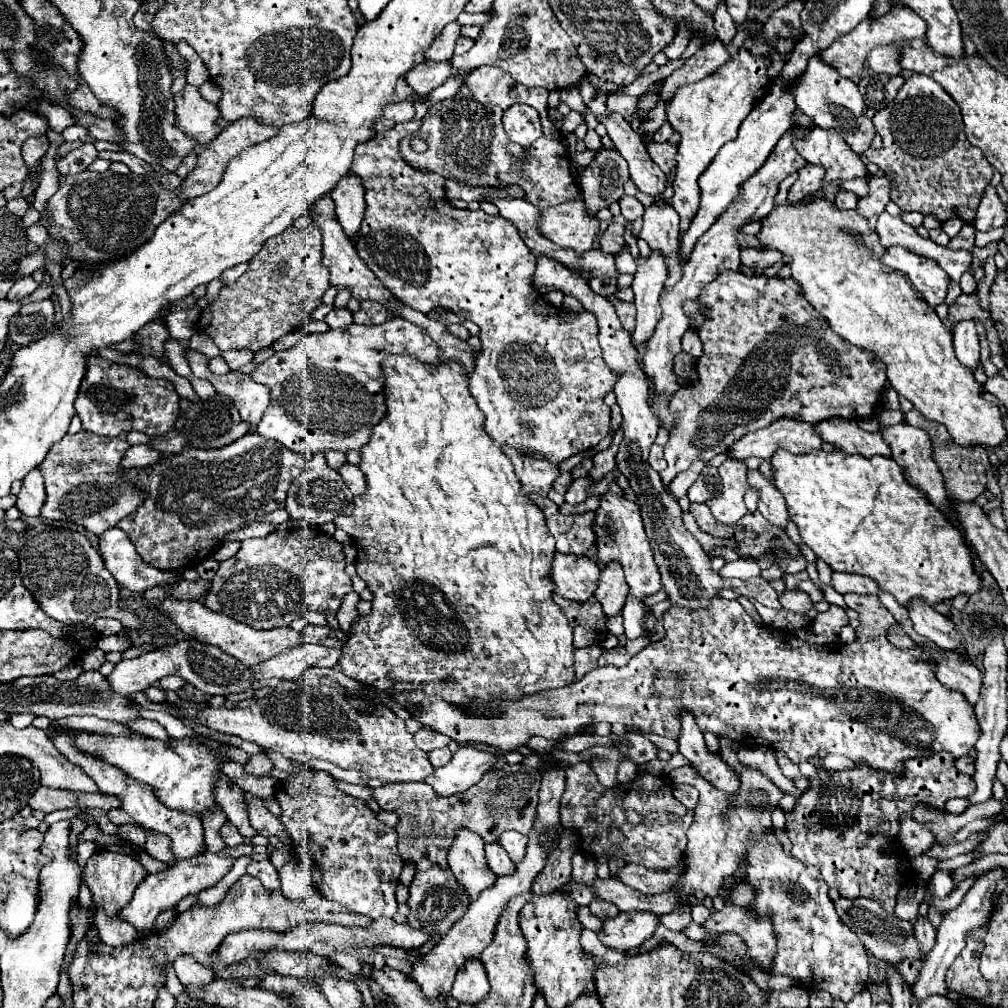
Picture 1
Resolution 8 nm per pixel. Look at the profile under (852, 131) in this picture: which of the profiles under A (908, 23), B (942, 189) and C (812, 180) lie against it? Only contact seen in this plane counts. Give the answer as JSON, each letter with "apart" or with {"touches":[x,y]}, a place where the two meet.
{"A":{"touches":[834,68]},"B":{"touches":[873,126]},"C":"apart"}

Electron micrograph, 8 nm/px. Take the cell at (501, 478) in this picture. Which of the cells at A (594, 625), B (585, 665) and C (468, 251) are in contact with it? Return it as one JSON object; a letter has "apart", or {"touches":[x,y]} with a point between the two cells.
{"A":{"touches":[566,617]},"B":{"touches":[573,665]},"C":{"touches":[482,413]}}

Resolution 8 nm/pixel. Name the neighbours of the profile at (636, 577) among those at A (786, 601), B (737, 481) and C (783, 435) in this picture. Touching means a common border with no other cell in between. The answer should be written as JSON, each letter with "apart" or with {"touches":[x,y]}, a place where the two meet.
{"A":"apart","B":"apart","C":"apart"}

